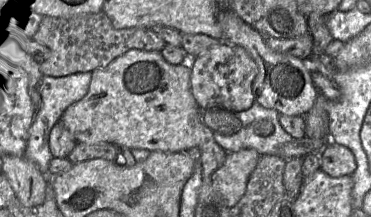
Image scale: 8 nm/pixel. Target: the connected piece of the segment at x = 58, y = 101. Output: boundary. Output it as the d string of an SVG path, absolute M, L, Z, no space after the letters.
M79 72L62 77L52 77L43 75L41 83L42 103L36 110L34 120L29 129L29 138L25 151L25 156L31 162L37 165L39 170L46 176L51 178L49 173L49 164L53 156L49 148L49 136L52 128L60 120L63 112L73 103L81 100L88 92L92 72Z

